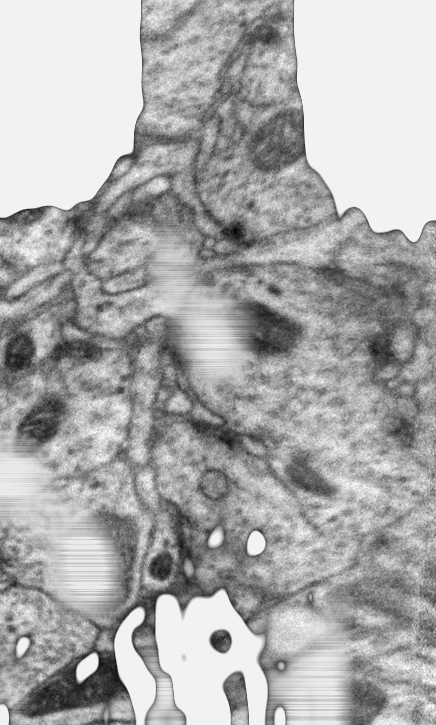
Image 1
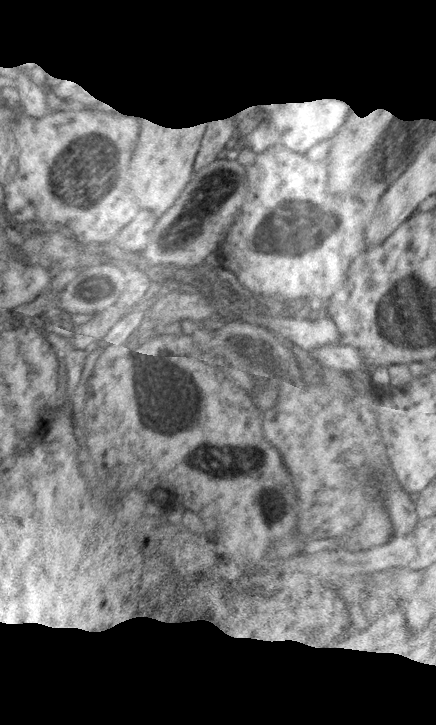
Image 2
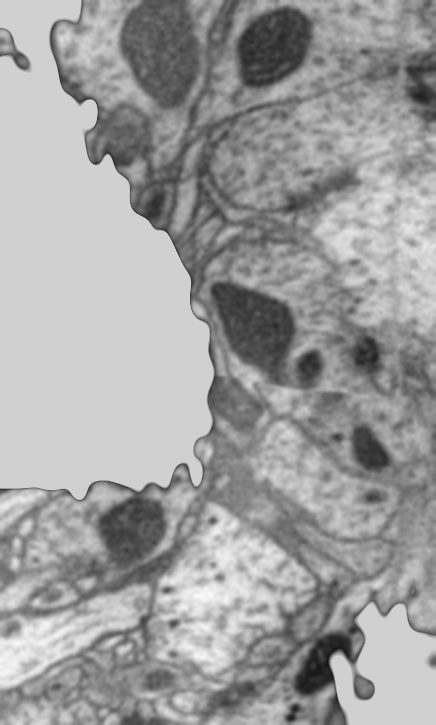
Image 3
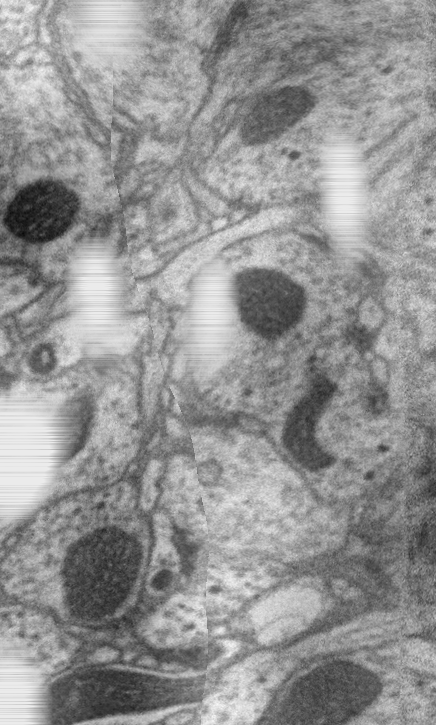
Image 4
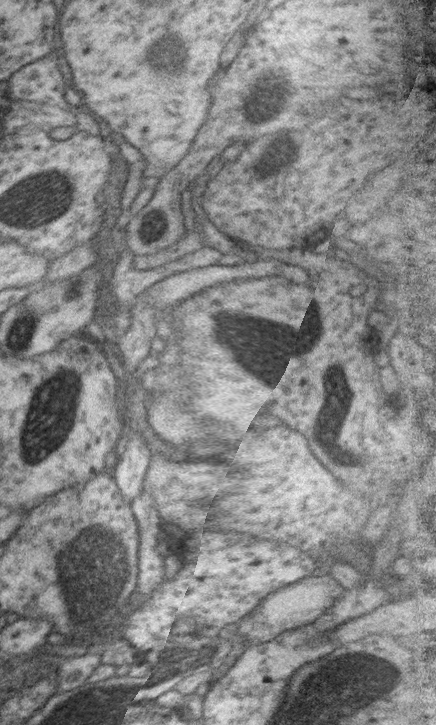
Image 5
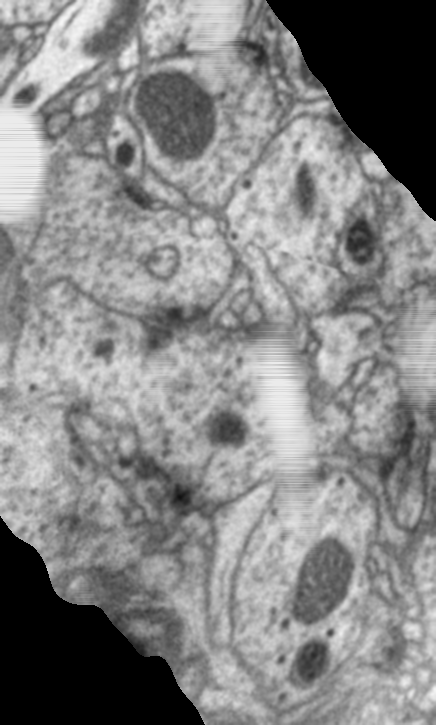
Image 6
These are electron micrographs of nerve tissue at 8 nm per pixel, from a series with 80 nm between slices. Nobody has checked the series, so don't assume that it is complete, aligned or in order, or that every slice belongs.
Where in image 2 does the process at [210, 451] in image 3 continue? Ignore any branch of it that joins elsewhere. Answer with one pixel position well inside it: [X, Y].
[344, 358]

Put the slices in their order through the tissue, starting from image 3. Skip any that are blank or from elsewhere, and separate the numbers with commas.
3, 2, 5, 4, 1, 6

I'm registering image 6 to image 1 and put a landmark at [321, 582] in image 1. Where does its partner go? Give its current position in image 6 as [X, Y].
[29, 253]

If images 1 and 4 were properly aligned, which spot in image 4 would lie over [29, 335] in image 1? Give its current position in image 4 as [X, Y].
[49, 354]

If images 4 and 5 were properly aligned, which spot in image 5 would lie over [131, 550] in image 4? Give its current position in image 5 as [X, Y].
[116, 557]

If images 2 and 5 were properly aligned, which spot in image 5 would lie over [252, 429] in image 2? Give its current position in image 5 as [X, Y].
[306, 415]

